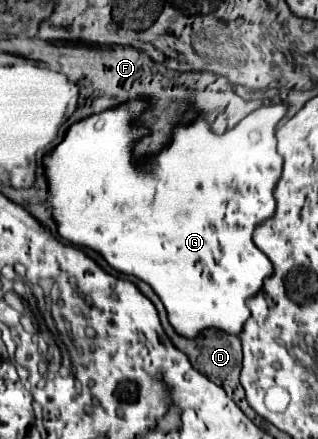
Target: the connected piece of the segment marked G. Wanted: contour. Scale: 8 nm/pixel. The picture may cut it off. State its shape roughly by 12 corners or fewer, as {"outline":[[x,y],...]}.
{"outline":[[139,96],[45,154],[61,238],[171,326],[239,336],[273,274],[287,102],[135,160]]}

